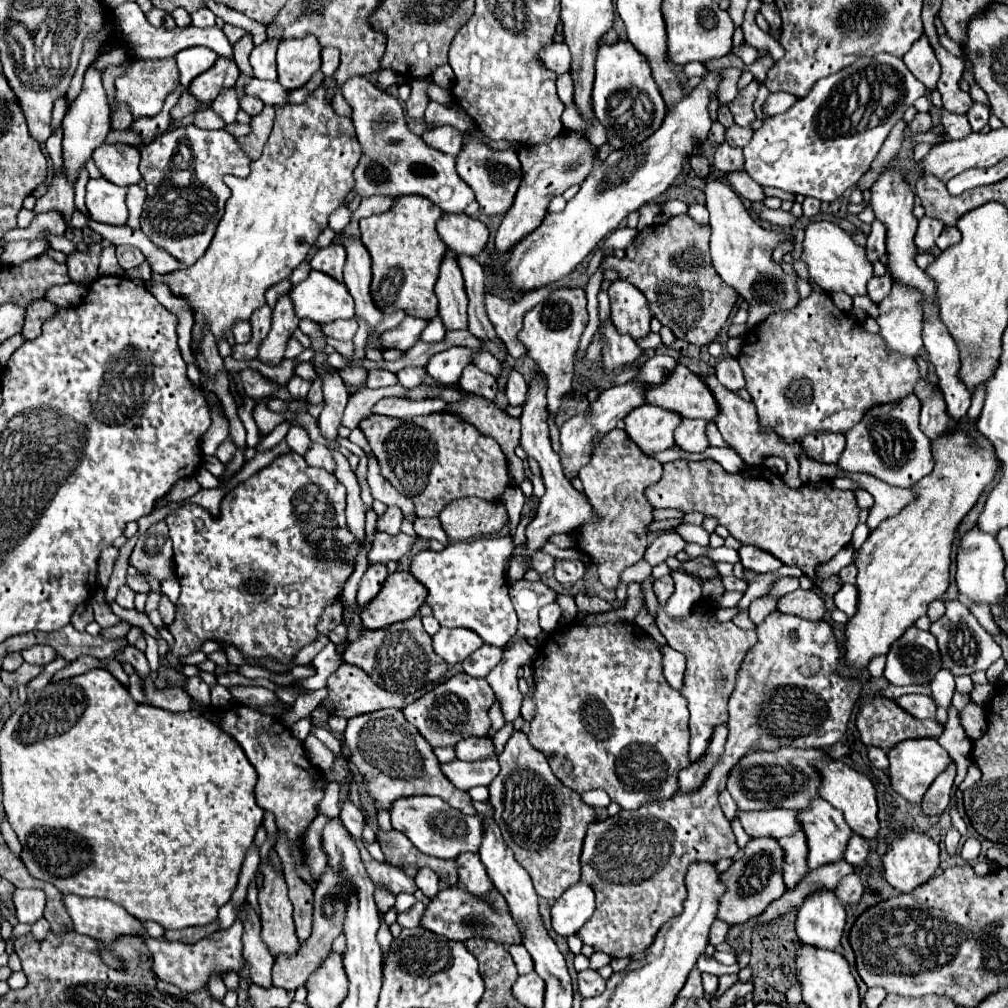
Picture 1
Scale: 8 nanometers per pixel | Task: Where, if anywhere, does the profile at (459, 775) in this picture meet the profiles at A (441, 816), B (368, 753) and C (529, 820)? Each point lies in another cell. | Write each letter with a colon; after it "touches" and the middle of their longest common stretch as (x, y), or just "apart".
A: apart
B: touches (449, 780)
C: touches (498, 771)

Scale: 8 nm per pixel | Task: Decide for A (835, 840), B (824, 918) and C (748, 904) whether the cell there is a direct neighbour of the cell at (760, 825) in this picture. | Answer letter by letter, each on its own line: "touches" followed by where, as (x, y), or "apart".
A: touches (797, 820)
B: apart
C: touches (764, 836)

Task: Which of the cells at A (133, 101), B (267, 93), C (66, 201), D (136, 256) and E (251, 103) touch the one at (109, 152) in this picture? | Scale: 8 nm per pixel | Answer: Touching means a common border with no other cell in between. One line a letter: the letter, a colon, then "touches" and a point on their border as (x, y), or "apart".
A: apart
B: apart
C: apart
D: apart
E: apart

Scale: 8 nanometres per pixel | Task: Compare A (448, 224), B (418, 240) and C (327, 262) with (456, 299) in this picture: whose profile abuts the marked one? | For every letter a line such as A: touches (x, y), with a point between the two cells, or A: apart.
A: touches (453, 251)
B: touches (436, 281)
C: apart

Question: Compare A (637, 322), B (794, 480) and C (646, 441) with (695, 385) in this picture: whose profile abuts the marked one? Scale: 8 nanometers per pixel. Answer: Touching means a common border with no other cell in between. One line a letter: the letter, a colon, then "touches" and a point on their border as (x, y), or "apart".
A: apart
B: touches (712, 394)
C: touches (663, 410)

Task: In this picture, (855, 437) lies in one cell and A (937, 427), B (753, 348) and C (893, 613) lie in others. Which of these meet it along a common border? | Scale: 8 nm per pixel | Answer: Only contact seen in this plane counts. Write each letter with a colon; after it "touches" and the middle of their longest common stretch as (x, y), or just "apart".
A: touches (919, 418)
B: touches (875, 407)
C: touches (931, 470)

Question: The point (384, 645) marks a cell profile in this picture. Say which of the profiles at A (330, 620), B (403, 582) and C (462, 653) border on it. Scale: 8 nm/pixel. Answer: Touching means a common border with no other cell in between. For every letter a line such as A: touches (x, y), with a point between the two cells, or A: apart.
A: apart
B: touches (391, 624)
C: touches (438, 654)

